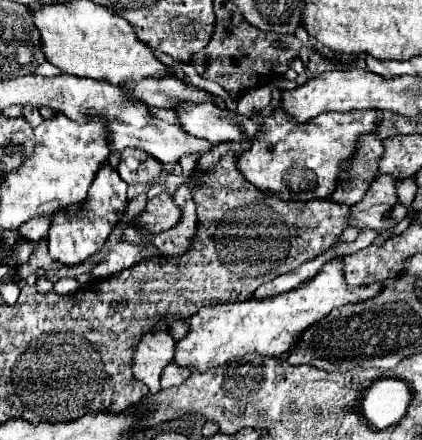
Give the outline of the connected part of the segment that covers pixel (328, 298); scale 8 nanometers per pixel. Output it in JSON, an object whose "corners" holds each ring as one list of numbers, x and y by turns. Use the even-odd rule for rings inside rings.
{"corners":[[342,256,328,260,314,278,308,282,298,284,294,290,276,294,276,296,264,296,264,298,250,298,246,302,238,304,214,304,214,306,202,306,188,322,190,332,184,340,176,342,176,362,180,366,190,366,192,370,206,372,208,368,222,366,228,360,236,356,244,356,248,352,258,354,270,354,278,356,284,352,290,352,290,346,298,342,302,336,302,330,312,326,312,322,320,322,330,314,332,310,344,306,344,304,358,304,362,300,374,298,386,284,375,282,368,285,348,286,344,282,344,270,342,270]]}

